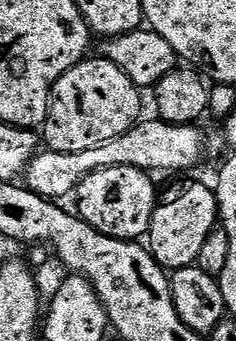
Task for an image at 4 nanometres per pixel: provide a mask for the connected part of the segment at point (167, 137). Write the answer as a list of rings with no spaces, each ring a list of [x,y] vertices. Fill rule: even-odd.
[[[151,117],[147,123],[145,121],[135,123],[129,131],[125,131],[120,137],[116,137],[96,149],[88,149],[87,151],[72,154],[62,154],[59,151],[46,149],[34,156],[28,170],[26,170],[24,183],[27,190],[37,193],[42,199],[62,201],[62,198],[69,194],[71,196],[77,190],[79,183],[84,181],[84,177],[88,177],[100,169],[135,167],[147,173],[155,173],[154,171],[190,171],[201,161],[202,154],[206,151],[206,143],[202,140],[202,135],[197,131],[198,129],[194,125],[163,123],[161,119]]]

